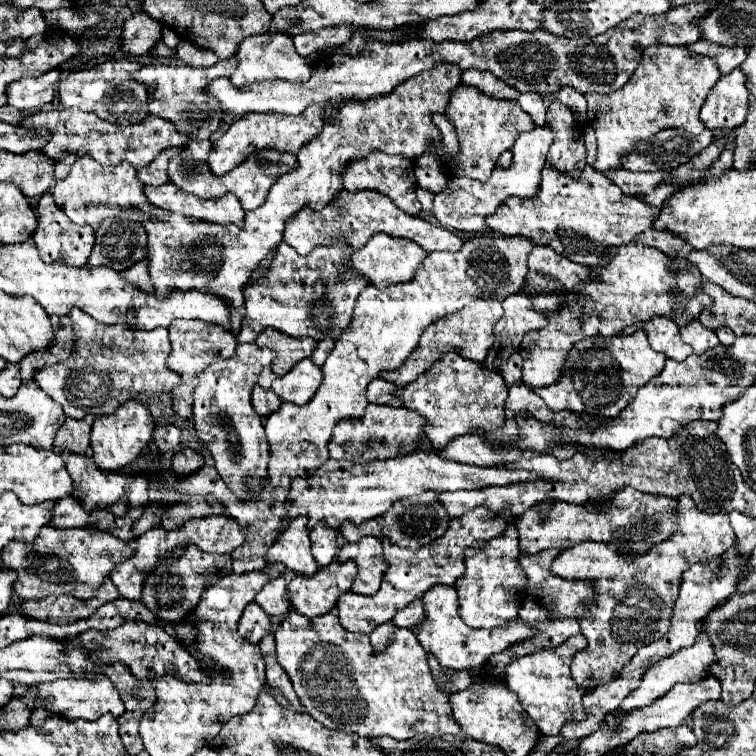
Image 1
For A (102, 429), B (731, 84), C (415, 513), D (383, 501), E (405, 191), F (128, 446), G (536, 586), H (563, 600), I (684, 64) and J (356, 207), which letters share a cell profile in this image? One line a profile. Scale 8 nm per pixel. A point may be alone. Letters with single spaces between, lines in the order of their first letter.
A F
B
C
D
E
G H
I
J

